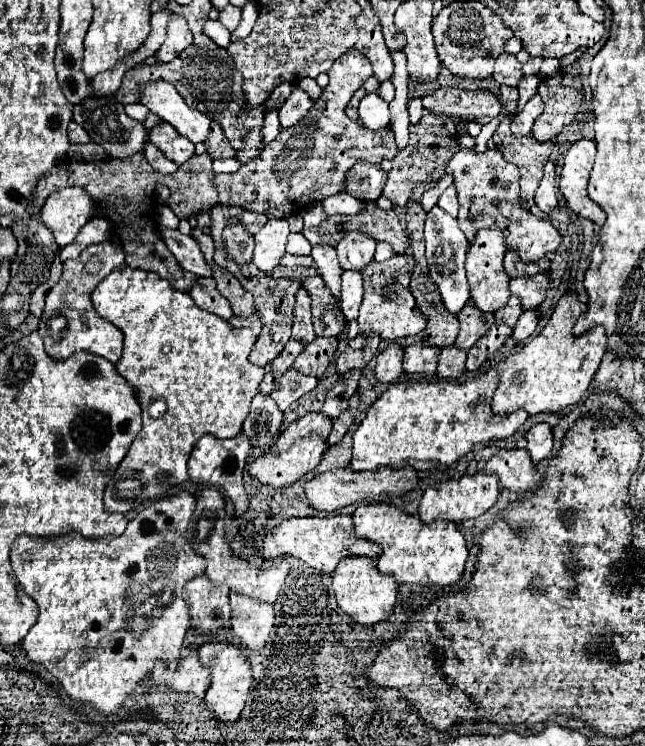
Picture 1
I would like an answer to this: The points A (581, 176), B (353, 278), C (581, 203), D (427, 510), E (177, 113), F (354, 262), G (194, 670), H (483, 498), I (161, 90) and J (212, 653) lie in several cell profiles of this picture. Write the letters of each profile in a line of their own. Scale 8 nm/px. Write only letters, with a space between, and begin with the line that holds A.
A C
B
D H
E I
F
G
J

